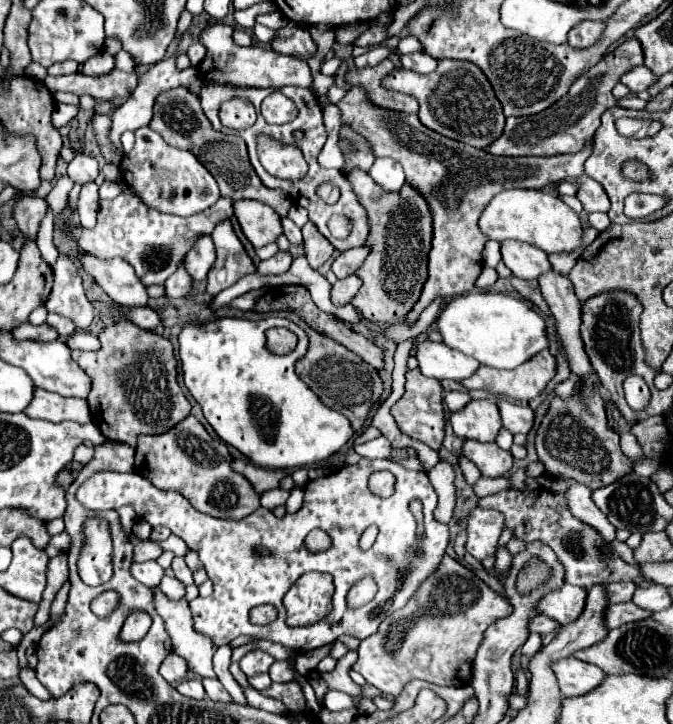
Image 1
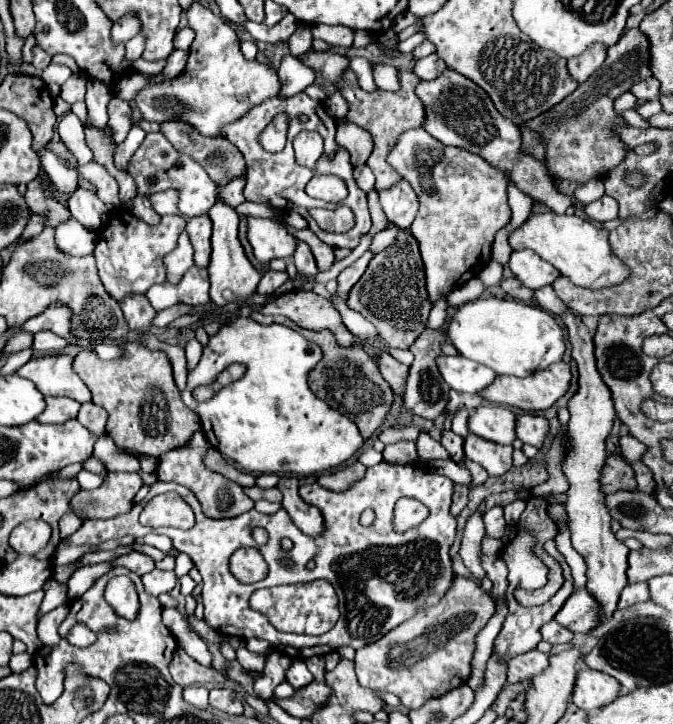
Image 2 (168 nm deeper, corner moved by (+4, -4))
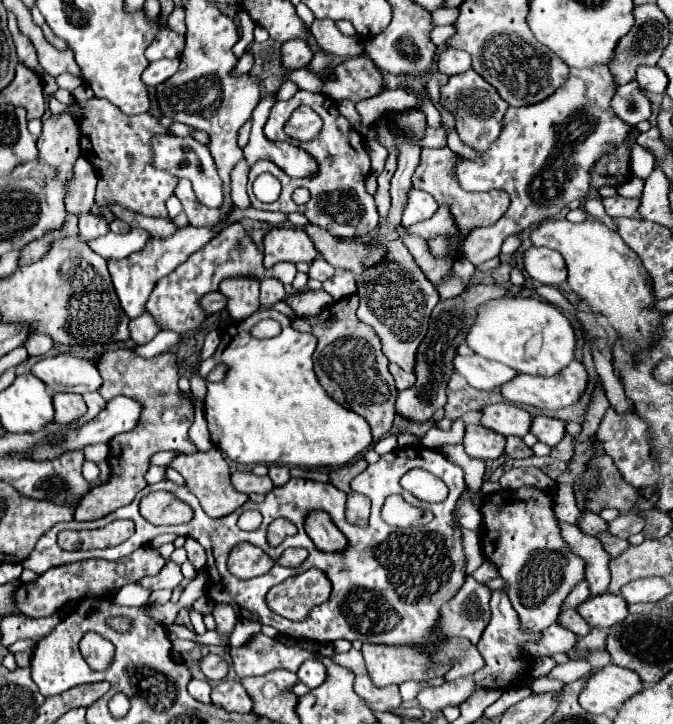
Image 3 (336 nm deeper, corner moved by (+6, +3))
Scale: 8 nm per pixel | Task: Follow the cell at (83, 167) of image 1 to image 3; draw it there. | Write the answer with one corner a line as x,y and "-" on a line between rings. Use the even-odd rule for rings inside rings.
86,212
78,216
80,220
80,236
82,242
88,242
96,236
104,236
110,232
110,222
102,216
102,214
94,214
94,212

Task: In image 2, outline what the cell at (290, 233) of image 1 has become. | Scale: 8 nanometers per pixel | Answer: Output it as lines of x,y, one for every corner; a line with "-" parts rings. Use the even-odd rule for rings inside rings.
298,241
298,249
294,253
294,265
296,265
298,273
308,275
308,277
314,277
318,273
318,267
314,263
314,255
312,255
310,247
302,241

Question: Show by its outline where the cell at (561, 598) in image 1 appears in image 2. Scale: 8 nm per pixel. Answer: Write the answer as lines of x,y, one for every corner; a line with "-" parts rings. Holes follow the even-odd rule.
578,589
568,597
554,619
574,633
588,633
600,625
600,613
598,601
590,597
586,589

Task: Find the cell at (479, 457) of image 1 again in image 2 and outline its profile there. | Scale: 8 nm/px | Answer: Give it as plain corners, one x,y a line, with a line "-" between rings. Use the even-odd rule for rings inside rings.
472,433
464,439
464,453
466,453
466,459
480,463
492,477
504,475
512,467
510,445
498,445
494,441
482,439

